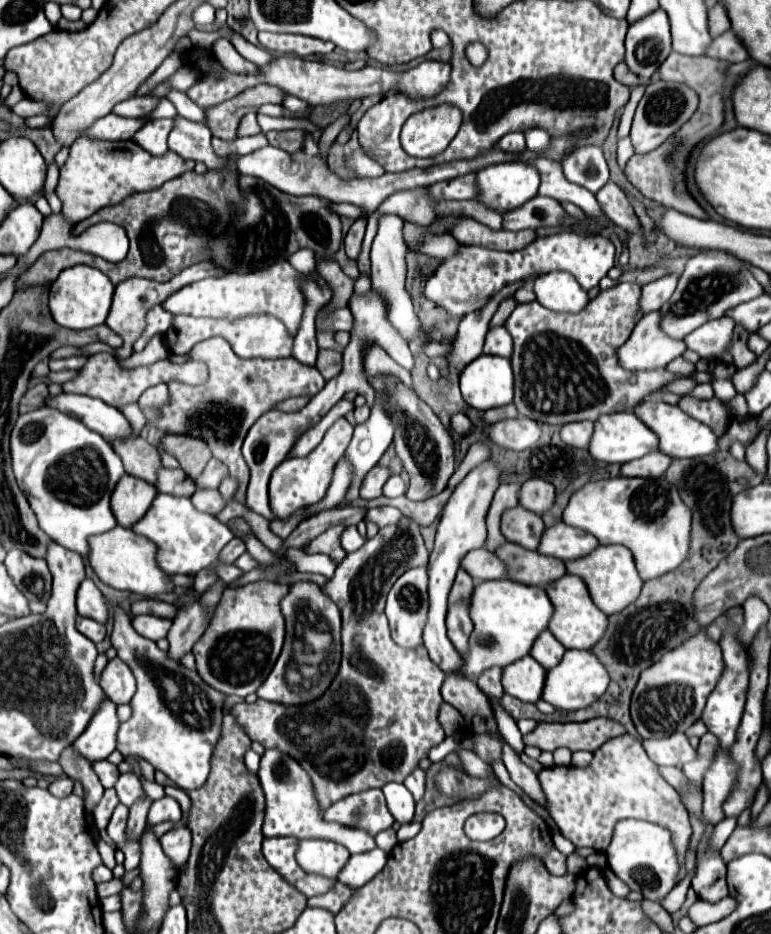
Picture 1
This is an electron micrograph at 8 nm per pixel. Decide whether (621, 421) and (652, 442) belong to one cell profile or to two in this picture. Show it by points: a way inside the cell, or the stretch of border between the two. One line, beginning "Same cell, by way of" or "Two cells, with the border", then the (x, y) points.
Same cell, by way of (637, 431)

